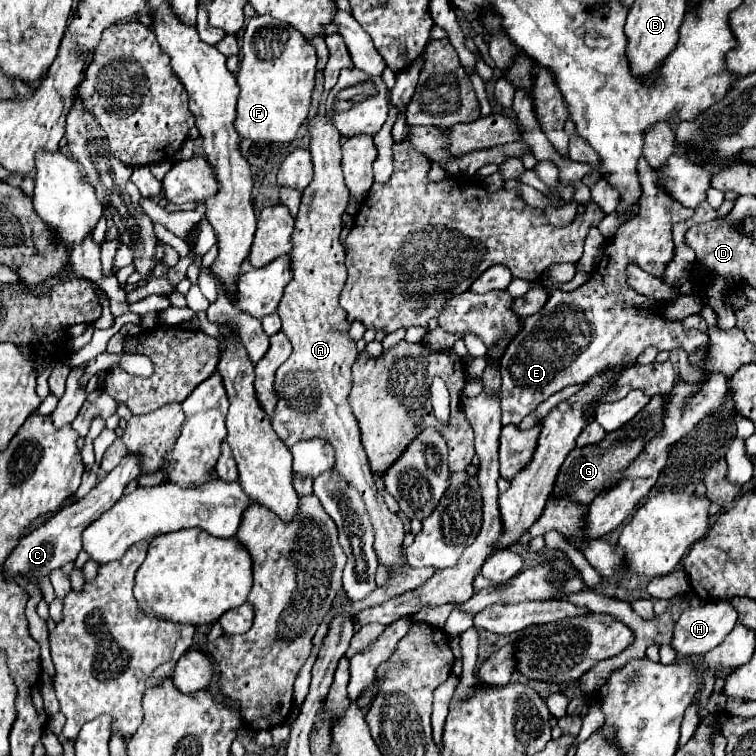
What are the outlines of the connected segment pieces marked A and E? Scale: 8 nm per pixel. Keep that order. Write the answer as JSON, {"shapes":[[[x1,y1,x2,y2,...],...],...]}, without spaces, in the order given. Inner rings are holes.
{"shapes":[[[315,115,309,123,307,123,309,135,311,135,311,143,309,143,309,151,313,157,313,181,305,187,303,197,301,197,301,205,299,205,299,213,295,219,295,229,291,235,291,273,293,279,289,281,289,285,285,287,283,299,279,301,277,307,277,315,283,321,283,333,287,335,287,339,293,345,293,353,291,357,277,369,277,395,279,395,279,403,277,403,277,411,273,417,273,429,279,435,281,441,285,441,287,447,293,447,299,441,307,441,307,439,323,439,327,441,333,449,335,449,335,465,333,469,339,473,339,477,353,485,365,503,367,515,371,519,371,527,373,527,373,551,379,559,381,565,387,567,387,575,395,575,399,571,403,571,403,523,401,519,391,513,383,501,381,491,375,485,367,455,363,451,361,439,359,439,359,425,357,419,351,413,351,407,347,403,349,391,351,391,351,367,357,359,357,349,355,349,355,341,349,339,347,331,349,331,349,323,345,319,345,311,341,311,339,307,339,293,343,289,343,283,347,279,347,271,345,271,345,249,339,241,339,231,341,231,341,215,347,209,349,203,349,189,345,187,343,175,341,175,341,133,337,131,337,127,333,125,333,121,327,115]],[[643,157,637,171,643,189,641,209,637,217,619,227,613,243,607,243,597,271,585,285,571,293,555,289,539,313,523,319,521,333,507,345,501,359,503,385,499,393,503,425,519,425,539,403,563,387,589,381,615,367,637,363,639,353,649,345,657,347,657,351,683,347,687,353,695,353,701,345,707,345,709,339,705,333,685,331,679,321,663,321,653,301,627,287,625,267,629,263,637,263,647,273,661,277,675,253,671,235,673,225,693,215,693,209,683,207,657,185,655,171]]]}

